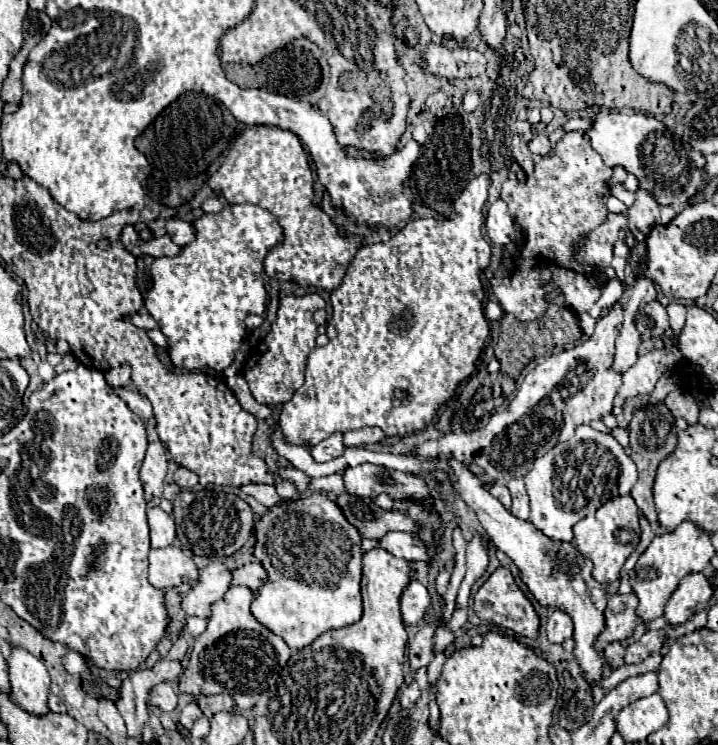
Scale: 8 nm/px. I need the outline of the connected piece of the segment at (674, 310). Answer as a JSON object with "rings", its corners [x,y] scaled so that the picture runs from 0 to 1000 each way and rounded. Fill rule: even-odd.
{"rings":[[[936,404],[928,409],[928,415],[930,415],[930,426],[933,426],[933,439],[939,442],[942,450],[947,450],[947,442],[955,431],[955,409]]]}

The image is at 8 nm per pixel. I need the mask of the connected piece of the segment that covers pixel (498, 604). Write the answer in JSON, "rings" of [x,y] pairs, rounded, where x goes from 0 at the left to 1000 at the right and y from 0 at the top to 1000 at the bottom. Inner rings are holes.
{"rings":[[[694,761],[680,774],[680,780],[663,793],[663,799],[660,799],[660,823],[669,831],[680,834],[680,836],[688,836],[694,842],[716,847],[719,852],[730,852],[730,855],[738,855],[738,858],[749,855],[752,828],[749,828],[744,812],[738,809],[738,804],[719,785],[719,780],[716,780],[716,774],[713,774],[713,769],[710,769],[708,761]]]}

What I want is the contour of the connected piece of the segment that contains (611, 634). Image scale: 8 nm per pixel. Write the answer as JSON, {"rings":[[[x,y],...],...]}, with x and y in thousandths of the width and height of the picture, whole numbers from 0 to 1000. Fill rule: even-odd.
{"rings":[[[852,799],[844,815],[844,844],[833,852],[833,860],[852,863],[852,860],[872,860],[883,842],[886,842],[886,815],[889,801],[877,799]]]}

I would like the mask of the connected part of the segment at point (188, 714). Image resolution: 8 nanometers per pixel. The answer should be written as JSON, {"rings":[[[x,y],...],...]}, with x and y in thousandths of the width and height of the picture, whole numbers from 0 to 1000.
{"rings":[[[267,941],[267,944],[262,944],[262,946],[251,954],[251,973],[253,973],[256,979],[267,979],[267,973],[270,973],[279,962],[281,962],[281,954],[279,954],[276,944]]]}

